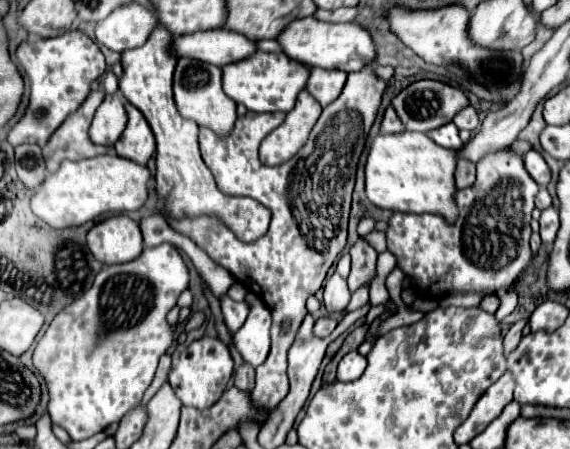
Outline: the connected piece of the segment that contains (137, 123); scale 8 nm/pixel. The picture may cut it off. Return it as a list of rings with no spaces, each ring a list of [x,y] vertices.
[[[125,101],[125,109],[127,109],[129,121],[127,121],[123,135],[115,143],[115,151],[119,157],[125,157],[125,159],[135,161],[145,167],[147,161],[151,159],[151,155],[155,153],[153,131],[137,107],[133,107],[131,103]]]

